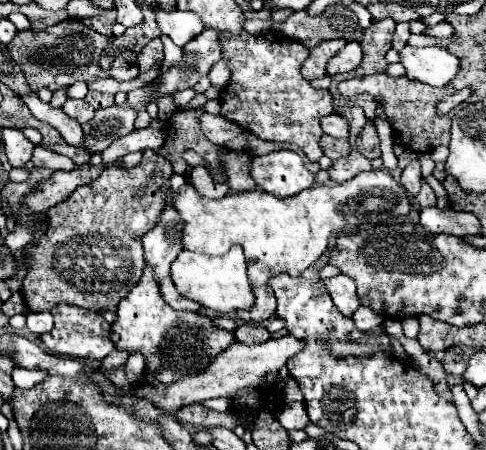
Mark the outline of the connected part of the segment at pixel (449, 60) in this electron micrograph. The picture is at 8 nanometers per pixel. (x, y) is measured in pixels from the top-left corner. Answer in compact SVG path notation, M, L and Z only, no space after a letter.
M410 47L400 51L400 63L406 67L410 79L428 83L432 87L448 85L460 71L460 59L442 47Z

